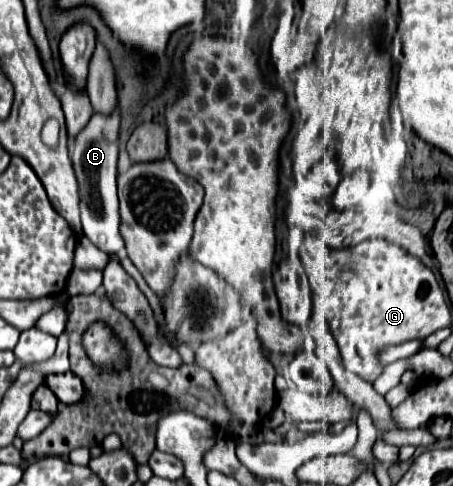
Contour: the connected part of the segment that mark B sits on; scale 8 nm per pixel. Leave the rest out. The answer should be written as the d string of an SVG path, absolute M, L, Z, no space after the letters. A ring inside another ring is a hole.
M118 109L110 117L102 117L98 113L92 115L90 123L78 135L78 141L70 147L70 159L74 163L76 179L80 185L80 211L82 211L82 227L84 235L106 253L120 253L124 249L124 239L120 233L120 209L116 195L116 161L118 161L118 125L120 113Z

